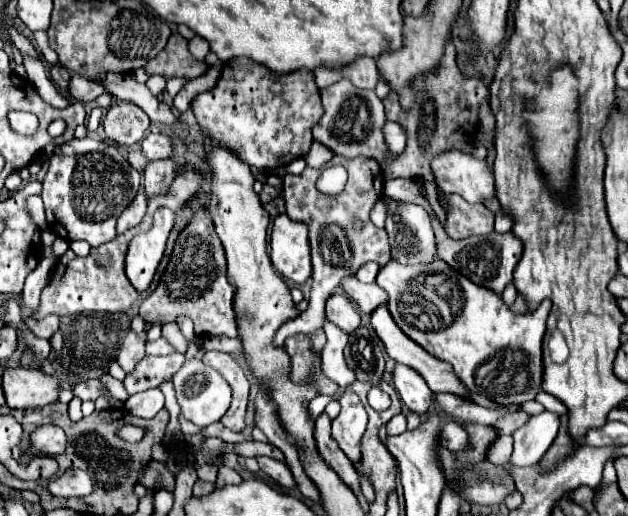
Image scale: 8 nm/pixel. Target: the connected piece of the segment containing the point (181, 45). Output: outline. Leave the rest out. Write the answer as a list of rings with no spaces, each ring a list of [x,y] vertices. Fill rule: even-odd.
[[[173,33],[165,49],[145,65],[145,71],[147,75],[163,75],[165,79],[195,79],[207,71],[207,63],[195,59],[187,49],[187,39],[183,39],[179,33]]]

